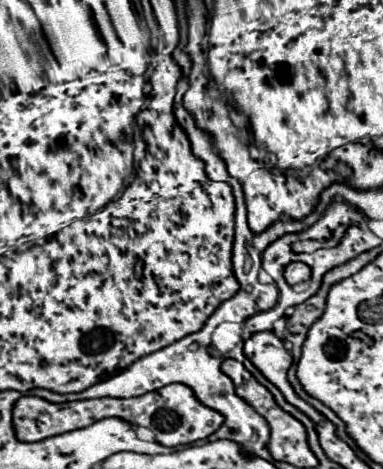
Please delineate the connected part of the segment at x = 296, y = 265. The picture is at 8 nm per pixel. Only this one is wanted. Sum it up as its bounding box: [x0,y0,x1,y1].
[284,262,310,286]

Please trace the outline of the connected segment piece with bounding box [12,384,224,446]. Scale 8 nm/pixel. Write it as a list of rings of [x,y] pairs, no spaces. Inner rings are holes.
[[[168,384],[156,392],[148,392],[136,398],[94,398],[94,400],[78,400],[70,404],[50,404],[36,396],[22,396],[12,410],[12,424],[16,438],[20,442],[40,442],[44,438],[64,434],[76,428],[86,428],[102,418],[120,418],[130,426],[150,428],[156,436],[156,442],[162,446],[180,446],[192,444],[196,440],[208,438],[216,432],[224,416],[212,408],[206,408],[198,402],[194,392],[184,384]]]

